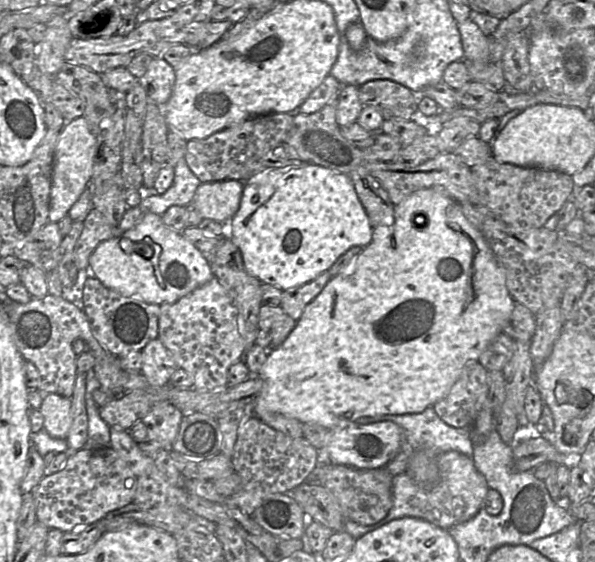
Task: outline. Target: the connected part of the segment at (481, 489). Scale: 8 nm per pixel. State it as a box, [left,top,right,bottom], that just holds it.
[344,451,489,539]

